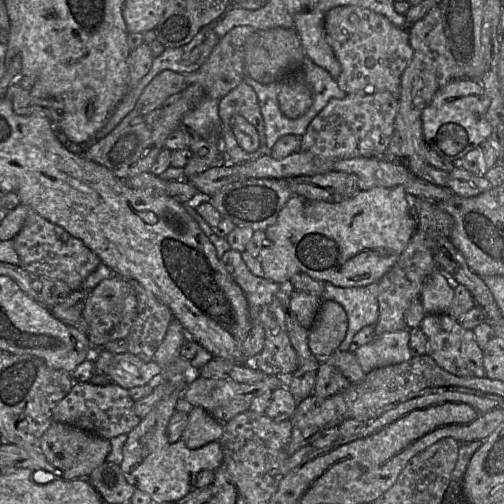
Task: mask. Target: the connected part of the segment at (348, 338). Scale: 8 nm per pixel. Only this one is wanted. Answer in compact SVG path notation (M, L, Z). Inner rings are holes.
M324 283L321 299L336 302L346 315L346 329L335 351L349 351L356 332L364 326L373 326L372 293L373 284L345 287Z

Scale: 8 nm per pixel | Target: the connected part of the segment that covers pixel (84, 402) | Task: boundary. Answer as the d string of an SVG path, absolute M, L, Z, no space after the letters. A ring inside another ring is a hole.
M75 381L68 392L54 407L53 421L74 426L80 430L110 440L121 434L128 434L141 421L134 412L134 400L128 390L111 382L97 385L89 381Z

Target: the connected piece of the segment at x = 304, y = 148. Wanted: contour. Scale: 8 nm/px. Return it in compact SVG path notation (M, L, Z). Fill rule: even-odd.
M388 91L331 99L299 137L299 151L325 159L382 158L394 129L398 98Z

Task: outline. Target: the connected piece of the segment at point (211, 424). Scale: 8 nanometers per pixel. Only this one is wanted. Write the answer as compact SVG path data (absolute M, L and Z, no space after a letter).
M195 406L188 414L188 423L181 440L189 449L197 449L209 442L218 441L223 433L223 423L217 421L202 407Z

